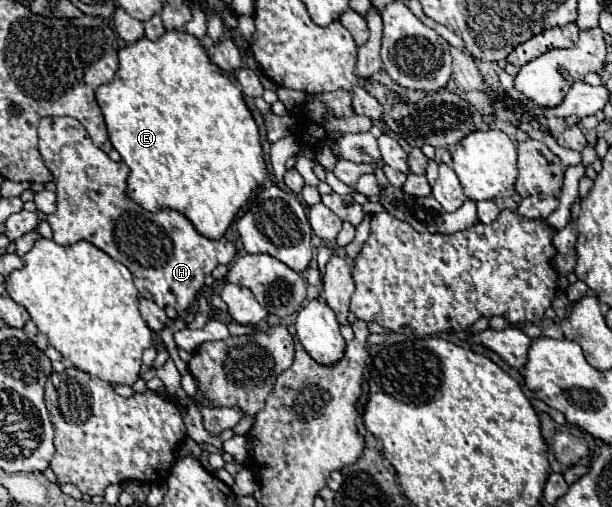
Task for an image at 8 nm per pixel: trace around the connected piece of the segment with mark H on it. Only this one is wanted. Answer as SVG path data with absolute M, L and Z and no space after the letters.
M45 117L45 119L39 123L39 129L37 129L37 131L39 131L39 153L41 153L43 161L45 161L45 167L47 167L49 173L53 175L55 185L57 185L57 191L55 191L55 193L57 193L57 211L47 217L47 223L49 223L51 229L53 229L53 241L55 241L55 243L65 245L65 247L67 247L67 245L73 245L73 243L77 243L77 241L89 241L89 243L93 243L95 247L99 247L101 251L105 251L109 257L121 261L121 263L131 271L133 283L135 283L135 287L137 287L137 291L139 291L141 297L155 301L159 307L161 307L161 305L173 307L173 309L177 309L179 315L185 313L185 309L191 305L191 301L195 299L195 295L201 291L205 275L211 273L217 265L229 265L229 263L235 259L235 243L233 243L233 241L227 241L225 237L223 237L223 239L207 239L207 237L203 237L183 213L179 213L179 211L175 211L175 209L161 209L161 211L157 211L157 213L151 213L151 211L145 211L143 207L139 207L135 201L131 201L129 195L127 195L127 165L125 165L125 163L115 163L115 161L111 161L97 145L93 145L91 137L85 133L85 127L83 127L77 119L71 119L71 117Z

